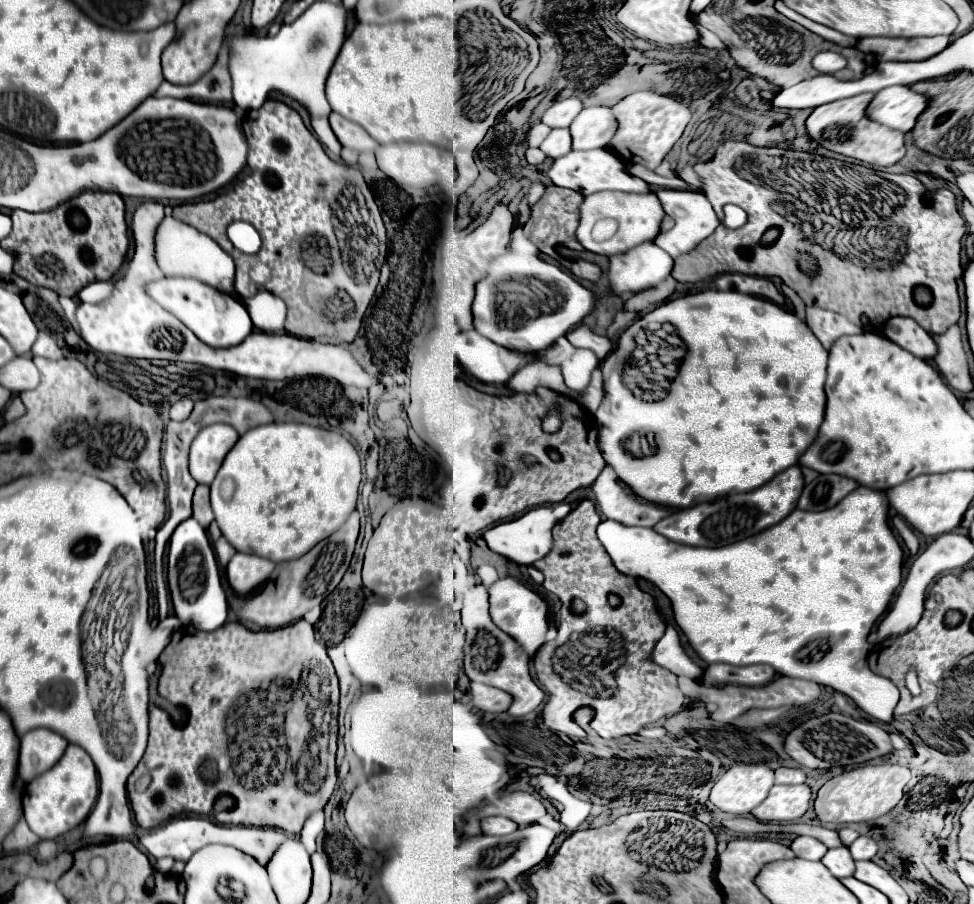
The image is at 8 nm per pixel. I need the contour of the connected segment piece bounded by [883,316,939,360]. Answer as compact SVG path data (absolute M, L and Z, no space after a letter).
M901 316L891 318L887 322L887 326L883 326L883 334L891 336L895 340L895 344L909 350L917 358L933 360L937 356L939 348L937 348L937 342L933 340L933 336L929 332L925 332L911 318L901 318Z

